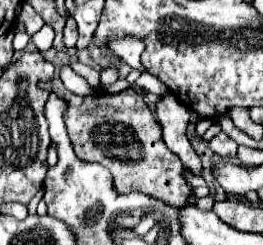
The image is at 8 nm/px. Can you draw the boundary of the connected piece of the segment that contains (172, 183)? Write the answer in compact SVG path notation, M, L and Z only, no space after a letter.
M60 78L52 80L52 92L68 102L64 120L76 156L80 160L98 162L108 168L112 172L116 192L140 192L172 206L184 206L188 202L192 194L192 188L186 182L188 170L180 158L164 144L162 126L138 92L130 88L120 94L80 98L68 92Z

